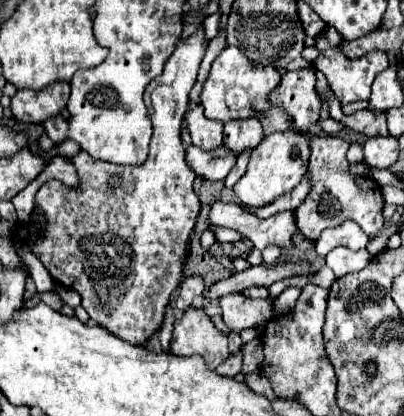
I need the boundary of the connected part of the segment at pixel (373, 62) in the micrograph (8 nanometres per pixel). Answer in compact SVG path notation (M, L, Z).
M328 26L324 34L316 36L316 48L318 48L322 54L320 54L312 64L326 76L330 90L334 92L334 96L340 100L342 106L344 106L344 104L350 104L350 102L356 102L356 100L368 100L370 86L372 86L376 74L388 68L388 56L386 56L386 52L376 50L376 52L368 52L366 56L362 56L362 58L358 58L358 60L350 60L350 58L346 58L346 56L340 52L340 48L338 48L340 42L342 42L340 34L336 34L336 30L332 30L332 28Z

